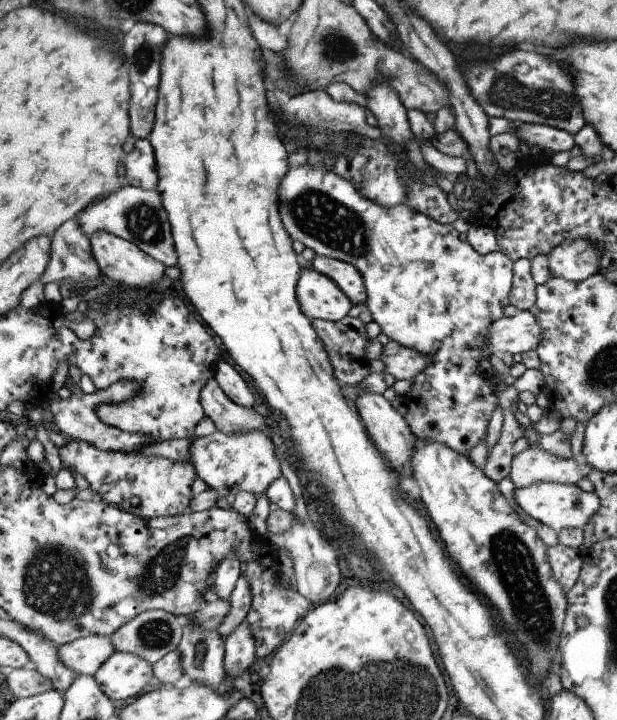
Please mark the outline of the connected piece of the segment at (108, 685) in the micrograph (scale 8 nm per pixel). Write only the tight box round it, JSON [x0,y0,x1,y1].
[95,652,158,700]

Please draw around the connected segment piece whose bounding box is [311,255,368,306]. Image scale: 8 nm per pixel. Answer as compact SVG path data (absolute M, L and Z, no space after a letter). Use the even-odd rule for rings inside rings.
M315 255L311 263L316 271L334 279L351 299L351 302L362 303L365 306L368 299L366 279L353 264L325 255Z

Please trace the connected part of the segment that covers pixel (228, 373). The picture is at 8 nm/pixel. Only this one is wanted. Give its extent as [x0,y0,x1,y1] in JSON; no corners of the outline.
[214,361,255,408]

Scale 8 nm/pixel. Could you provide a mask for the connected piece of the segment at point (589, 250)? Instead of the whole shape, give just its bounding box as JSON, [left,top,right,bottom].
[549,238,601,282]

